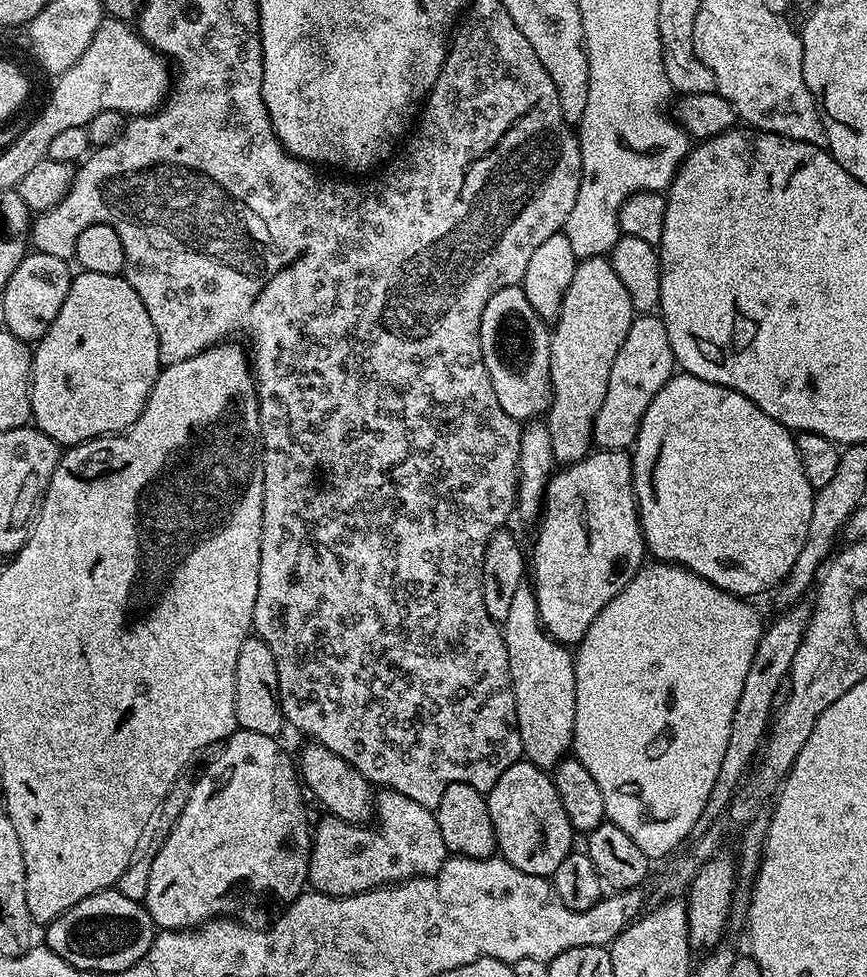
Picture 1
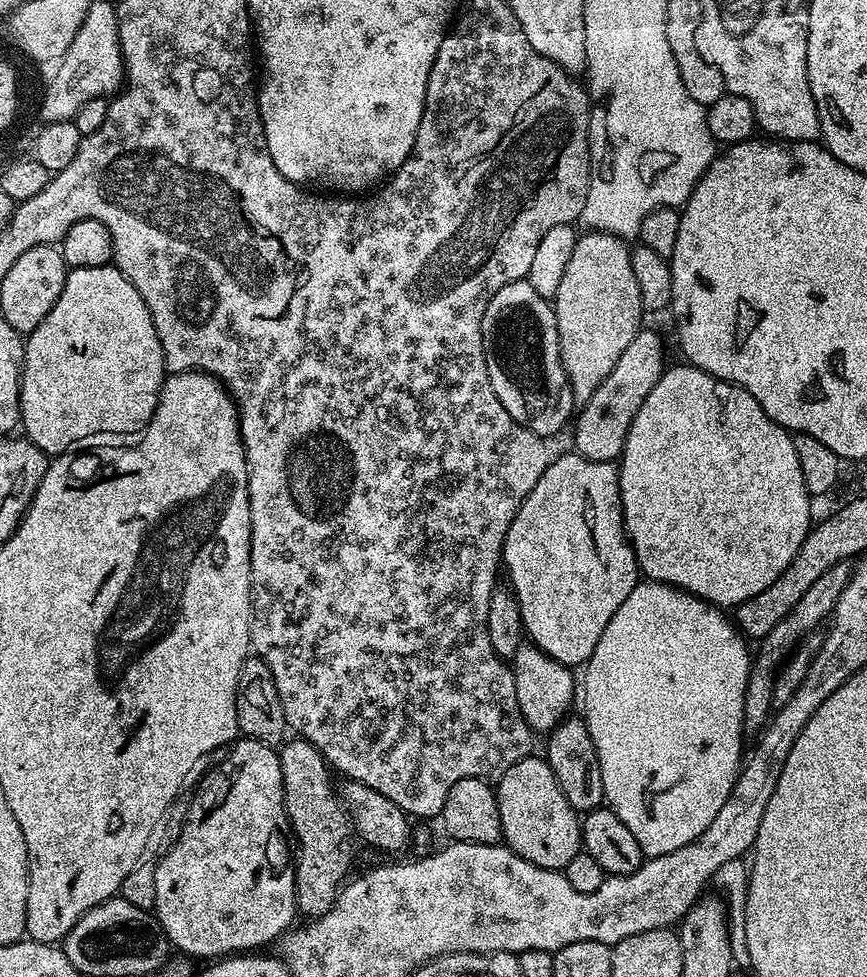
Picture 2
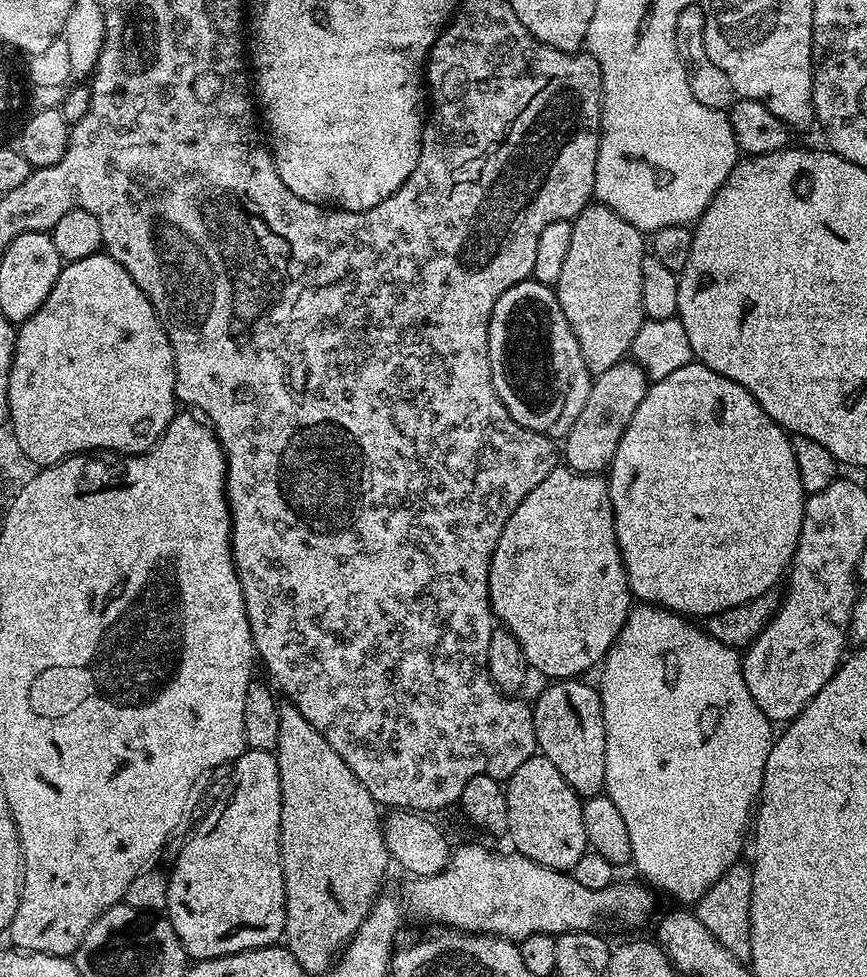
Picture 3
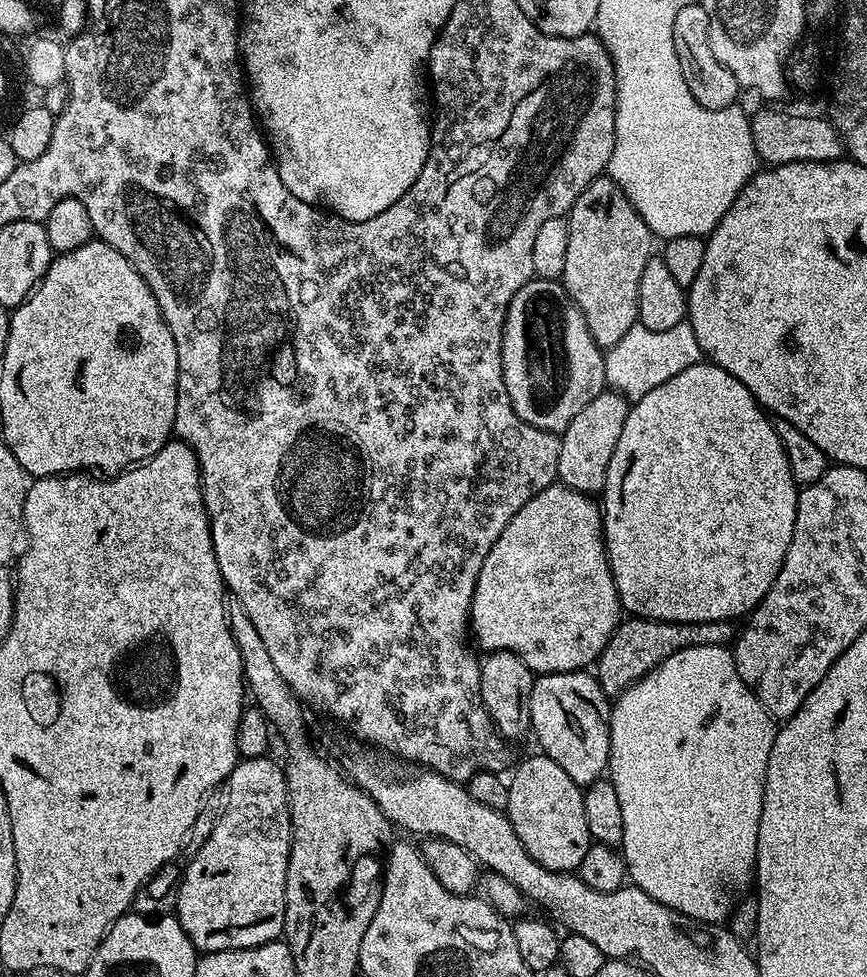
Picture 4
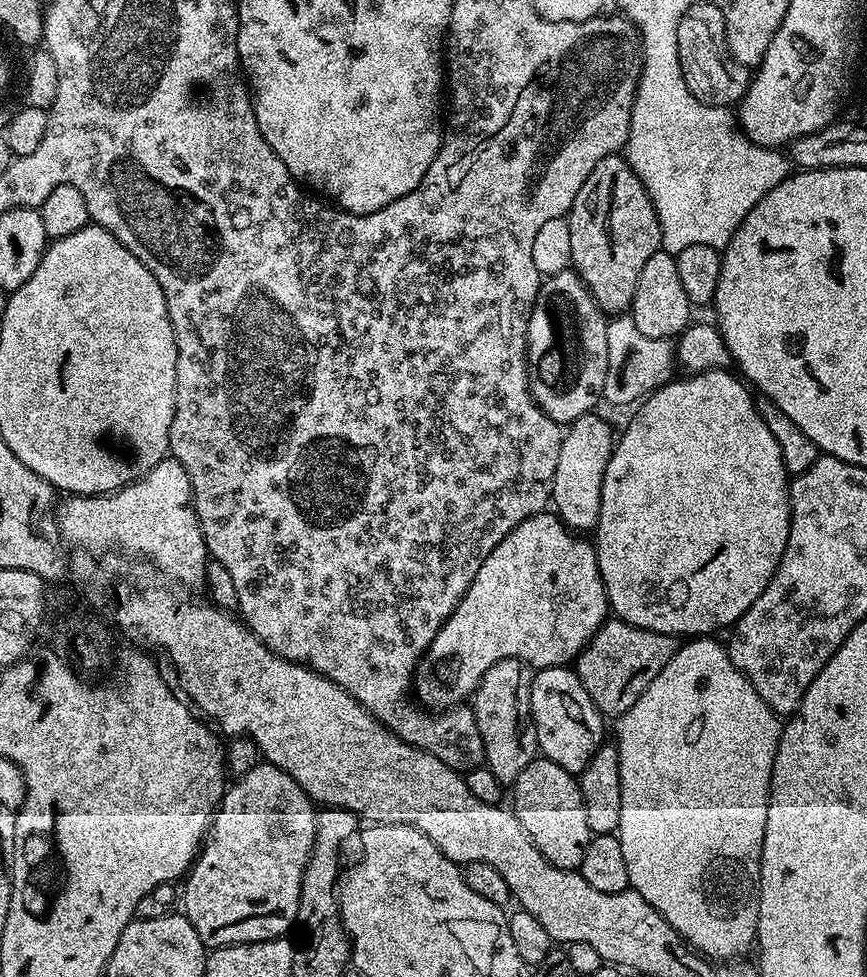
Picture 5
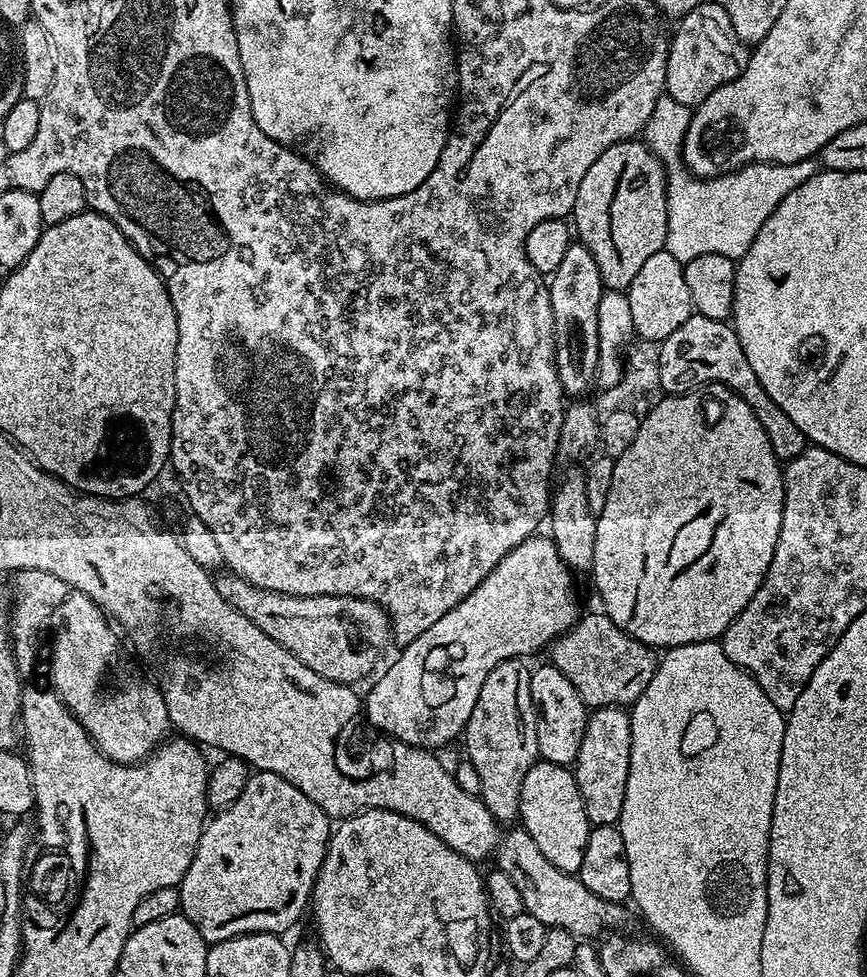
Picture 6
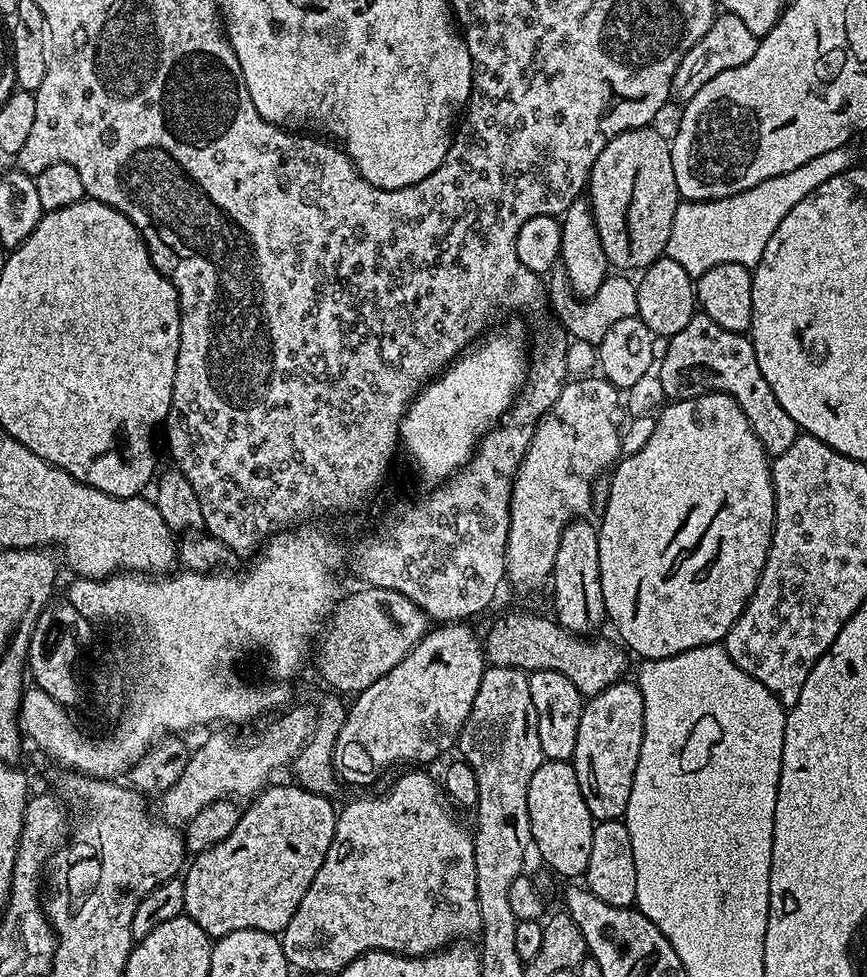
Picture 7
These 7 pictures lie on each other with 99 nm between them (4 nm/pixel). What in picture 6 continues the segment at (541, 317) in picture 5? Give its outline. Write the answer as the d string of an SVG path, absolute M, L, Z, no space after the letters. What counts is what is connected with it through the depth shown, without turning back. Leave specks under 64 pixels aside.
M573 242L566 250L566 258L562 258L562 266L551 273L550 283L546 288L546 295L552 307L552 327L554 329L554 367L560 379L560 390L565 397L580 398L588 387L593 387L597 368L599 366L599 338L598 338L598 306L599 300L605 294L605 286L598 274L598 264L586 246Z

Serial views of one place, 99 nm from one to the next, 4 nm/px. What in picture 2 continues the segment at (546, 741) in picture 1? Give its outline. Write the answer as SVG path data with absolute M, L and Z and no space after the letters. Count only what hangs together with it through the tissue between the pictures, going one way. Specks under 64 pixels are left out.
M525 642L518 650L518 654L514 654L514 658L510 661L511 667L514 669L514 694L518 698L518 706L522 719L528 723L529 729L533 733L541 732L547 734L569 715L568 707L572 704L572 695L577 695L578 684L572 681L573 669L567 664L560 664L554 658L550 658L540 648L531 642Z

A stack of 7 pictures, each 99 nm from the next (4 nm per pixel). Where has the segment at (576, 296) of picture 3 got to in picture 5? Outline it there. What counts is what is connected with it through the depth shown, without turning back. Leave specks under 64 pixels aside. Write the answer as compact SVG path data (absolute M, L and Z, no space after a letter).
M623 155L602 158L602 162L598 162L598 166L590 170L590 178L582 182L582 190L578 190L578 198L574 198L574 206L568 211L566 219L570 226L571 267L580 275L582 282L596 299L597 306L604 313L627 313L632 306L642 266L646 266L650 254L661 251L662 245L660 223L648 197L648 191L642 186L642 182Z

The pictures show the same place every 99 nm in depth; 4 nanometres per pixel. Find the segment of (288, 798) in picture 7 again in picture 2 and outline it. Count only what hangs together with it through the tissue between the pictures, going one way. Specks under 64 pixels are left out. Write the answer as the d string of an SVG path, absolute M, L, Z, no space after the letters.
M240 738L227 749L228 757L201 782L201 792L192 800L192 809L188 812L188 821L180 832L180 837L172 844L172 849L161 860L155 861L154 874L154 915L162 930L168 936L169 945L176 948L177 953L185 957L212 956L208 958L224 958L229 954L244 954L249 950L260 950L263 944L279 941L284 933L293 927L297 919L296 907L296 866L294 852L290 847L290 825L284 809L284 787L282 786L282 766L280 753L271 744L263 744L257 740Z

